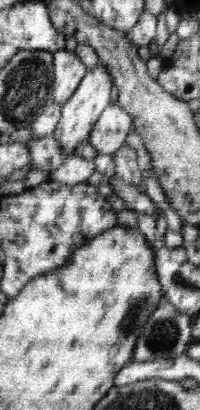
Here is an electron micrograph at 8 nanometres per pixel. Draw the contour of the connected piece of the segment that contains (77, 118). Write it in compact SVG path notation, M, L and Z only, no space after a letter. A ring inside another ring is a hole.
M99 60L93 68L87 69L77 91L68 102L62 105L61 118L52 134L59 141L59 145L61 145L61 149L65 151L67 157L73 155L73 151L81 142L88 140L88 134L100 114L112 103L112 88L113 79L111 79L111 73L109 73L107 65Z

